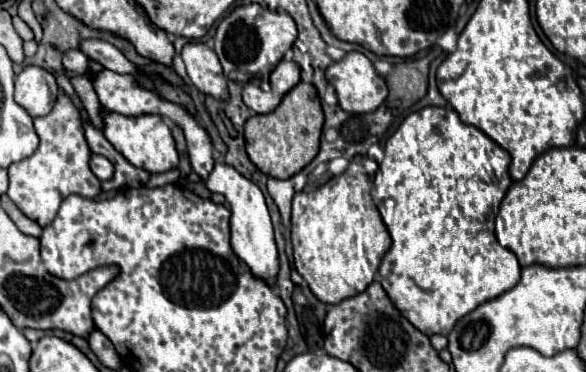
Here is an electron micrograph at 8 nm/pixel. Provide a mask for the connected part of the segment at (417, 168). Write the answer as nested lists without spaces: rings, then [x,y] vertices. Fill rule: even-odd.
[[[426,106],[426,108],[406,116],[406,120],[400,124],[400,128],[388,138],[388,142],[384,146],[384,154],[386,156],[384,156],[378,172],[376,172],[374,186],[372,186],[372,198],[380,210],[380,216],[386,224],[388,232],[390,232],[390,238],[392,238],[392,246],[386,252],[386,256],[382,258],[382,280],[380,280],[382,288],[386,290],[386,294],[390,296],[390,300],[398,308],[398,312],[402,312],[402,316],[406,316],[406,320],[410,320],[410,324],[414,324],[414,328],[418,328],[422,334],[426,334],[426,336],[434,336],[434,334],[448,336],[450,328],[454,328],[454,324],[462,316],[470,314],[478,304],[504,294],[506,290],[510,290],[520,280],[522,266],[520,266],[518,258],[510,250],[502,248],[496,240],[496,234],[494,234],[494,218],[498,216],[498,206],[500,206],[506,190],[512,184],[512,178],[508,172],[512,158],[504,148],[500,148],[494,140],[490,140],[482,130],[478,130],[476,126],[464,124],[456,110],[440,108],[440,106]]]

